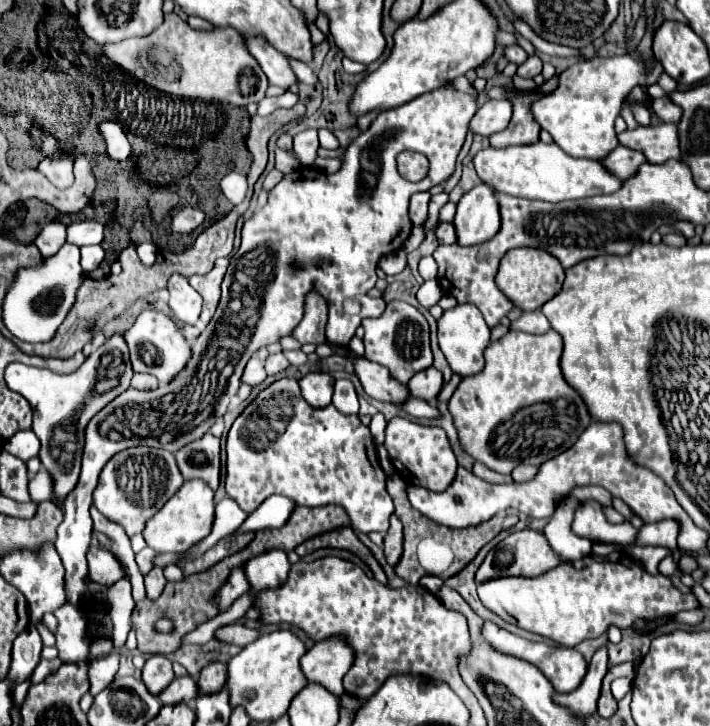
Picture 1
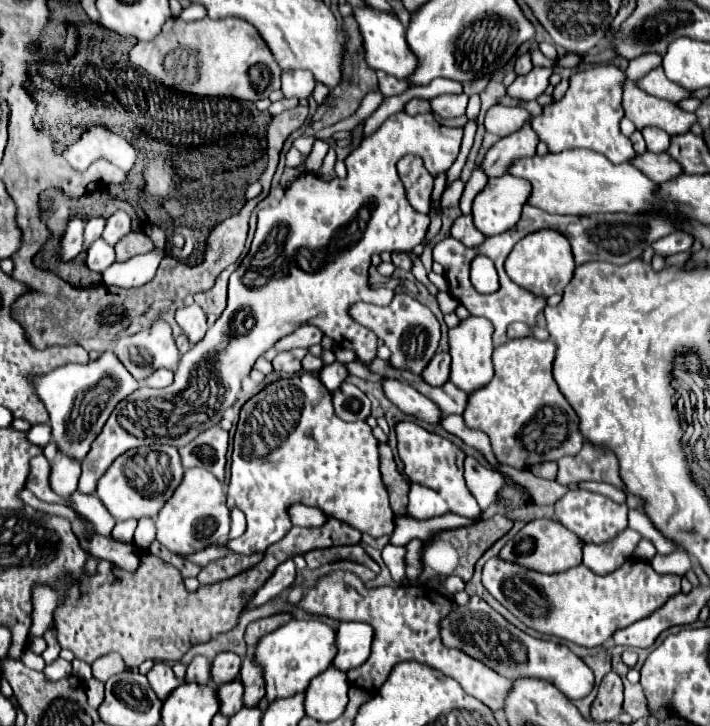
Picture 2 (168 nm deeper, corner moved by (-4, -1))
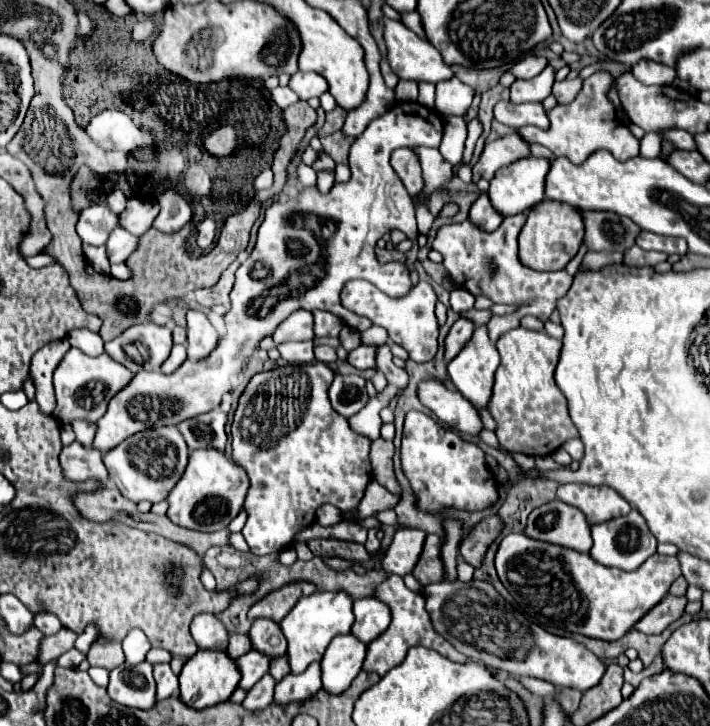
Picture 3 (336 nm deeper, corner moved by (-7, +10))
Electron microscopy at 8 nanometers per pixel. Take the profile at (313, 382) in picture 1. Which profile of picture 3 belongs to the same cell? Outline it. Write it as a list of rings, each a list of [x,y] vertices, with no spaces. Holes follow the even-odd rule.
[[[360,345],[356,347],[354,351],[348,353],[346,361],[356,367],[356,369],[372,369],[374,367],[374,349],[376,347],[366,347],[366,345]]]

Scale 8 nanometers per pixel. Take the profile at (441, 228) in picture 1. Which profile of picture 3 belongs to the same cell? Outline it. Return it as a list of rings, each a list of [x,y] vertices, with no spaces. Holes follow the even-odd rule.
[[[482,193],[470,207],[470,217],[468,221],[472,221],[476,227],[480,227],[482,231],[496,231],[502,223],[502,215],[500,213],[494,213],[492,205],[490,205],[490,199],[486,193]]]

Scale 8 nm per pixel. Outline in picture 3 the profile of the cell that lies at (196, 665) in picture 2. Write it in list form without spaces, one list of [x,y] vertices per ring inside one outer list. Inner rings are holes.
[[[210,613],[196,615],[190,625],[190,633],[192,633],[198,649],[226,651],[228,633],[226,633],[224,625],[216,619],[216,615],[210,615]]]

